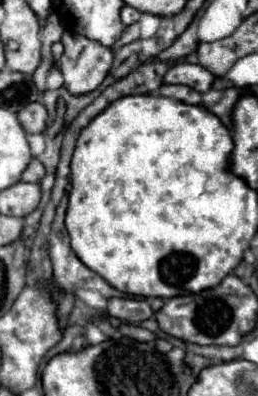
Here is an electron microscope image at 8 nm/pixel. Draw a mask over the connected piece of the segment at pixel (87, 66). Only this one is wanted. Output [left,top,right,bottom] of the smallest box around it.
[57,31,113,95]

